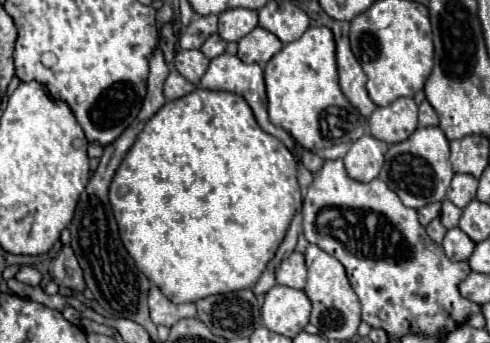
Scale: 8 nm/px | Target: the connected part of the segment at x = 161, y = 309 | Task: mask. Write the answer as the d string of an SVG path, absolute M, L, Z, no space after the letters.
M151 286L149 292L149 310L151 310L151 320L155 324L163 326L173 326L181 318L193 318L197 316L195 304L173 304L167 300L157 286Z

